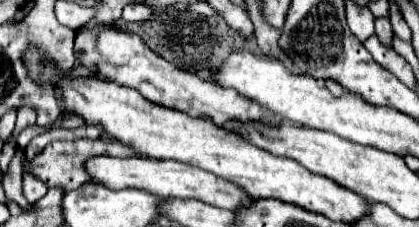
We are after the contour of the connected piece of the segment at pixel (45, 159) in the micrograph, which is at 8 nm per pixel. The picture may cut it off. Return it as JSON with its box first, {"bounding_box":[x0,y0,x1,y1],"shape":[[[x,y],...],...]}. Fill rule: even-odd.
{"bounding_box":[25,140,143,190],"shape":[[[75,140],[75,142],[51,142],[45,146],[41,154],[37,154],[31,162],[25,162],[25,166],[43,180],[49,188],[63,188],[63,190],[75,190],[87,182],[91,182],[89,172],[85,170],[85,162],[91,156],[119,156],[119,158],[143,158],[143,154],[135,152],[129,146],[121,146],[117,140]]]}

